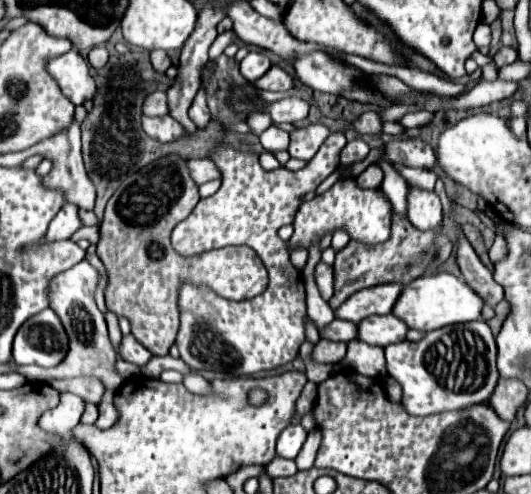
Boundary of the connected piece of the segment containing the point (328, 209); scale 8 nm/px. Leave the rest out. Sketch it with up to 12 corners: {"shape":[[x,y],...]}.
{"shape":[[340,179],[296,211],[290,253],[328,231],[354,241],[390,239],[392,205],[382,189]]}

